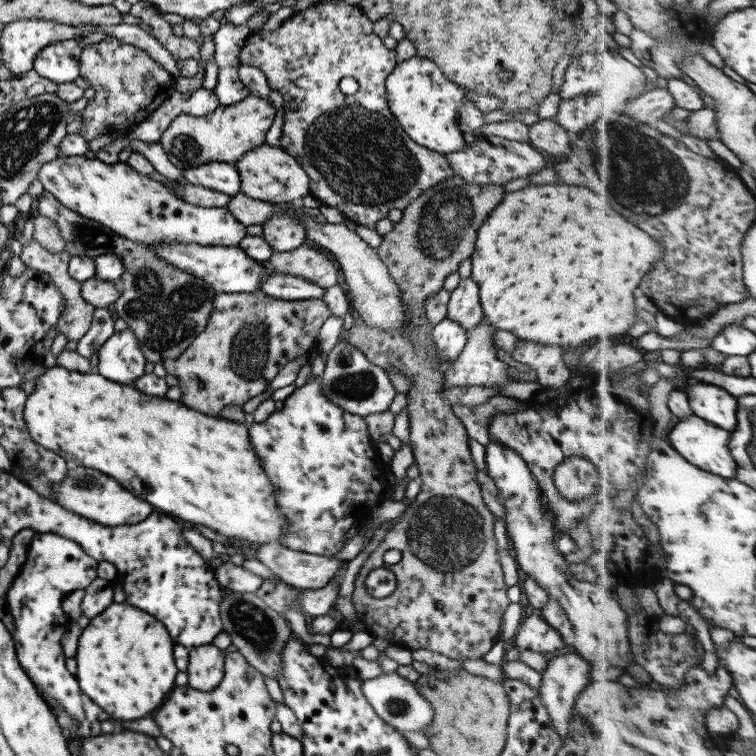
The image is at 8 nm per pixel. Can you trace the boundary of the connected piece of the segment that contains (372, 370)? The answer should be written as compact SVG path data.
M339 341L327 354L322 374L319 376L321 393L348 413L359 416L377 414L388 410L391 400L396 396L395 388L391 385L387 373L382 368L370 364L359 350Z

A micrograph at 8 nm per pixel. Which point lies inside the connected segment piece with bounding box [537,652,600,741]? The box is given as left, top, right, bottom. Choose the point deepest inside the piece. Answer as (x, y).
(564, 677)

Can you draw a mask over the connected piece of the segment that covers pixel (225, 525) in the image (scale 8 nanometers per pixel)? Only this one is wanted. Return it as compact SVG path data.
M58 365L47 367L45 371L35 380L33 391L27 396L23 407L23 420L27 426L27 432L31 436L31 440L39 446L51 450L58 454L67 463L76 463L85 468L93 468L99 470L111 478L115 478L119 484L123 484L123 488L127 488L133 496L149 502L151 506L173 514L181 520L187 520L191 524L203 524L221 536L233 537L239 540L246 540L250 544L271 543L279 539L279 535L285 531L287 522L281 518L277 506L275 506L275 499L272 494L272 486L259 464L259 458L255 456L255 450L249 442L249 434L247 432L248 426L243 423L236 423L223 419L220 417L212 417L203 414L202 412L187 408L179 400L171 402L165 398L155 398L155 396L147 396L139 390L133 390L129 386L123 384L115 384L111 379L101 376L98 372L92 371L89 373L79 373L76 371L69 371Z

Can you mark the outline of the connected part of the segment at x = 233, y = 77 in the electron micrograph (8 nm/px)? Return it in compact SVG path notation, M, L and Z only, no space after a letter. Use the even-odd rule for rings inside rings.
M223 24L211 36L214 42L213 62L217 66L217 78L212 92L217 96L219 105L229 106L241 102L250 92L239 82L237 69L239 49L251 34L244 25Z

